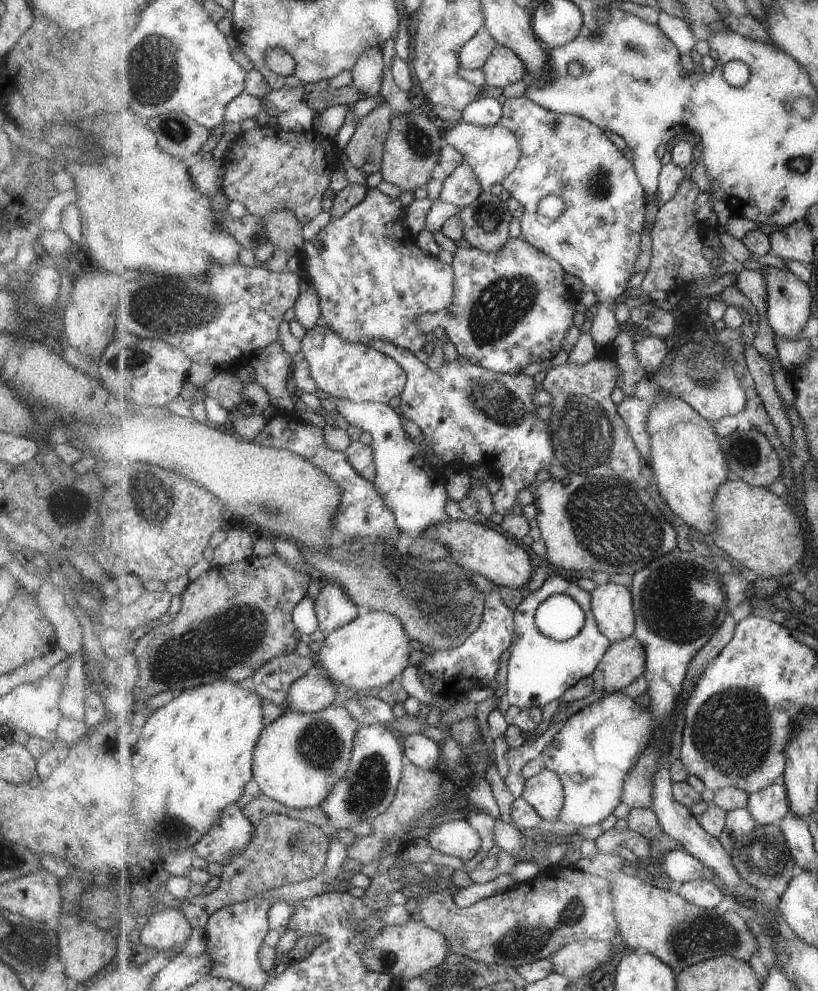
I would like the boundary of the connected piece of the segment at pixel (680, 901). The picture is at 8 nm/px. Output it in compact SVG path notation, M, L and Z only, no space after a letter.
M596 852L592 857L582 857L577 867L582 871L610 879L612 893L614 896L614 917L618 920L620 934L620 945L631 946L631 951L642 951L658 956L666 962L678 975L685 968L693 966L695 963L718 957L719 955L729 955L735 958L746 960L760 952L759 944L754 934L747 928L747 922L743 915L739 914L734 908L723 910L706 909L691 901L684 899L678 893L673 894L665 889L657 888L647 884L643 878L639 878L629 869L628 864L618 855L611 853Z

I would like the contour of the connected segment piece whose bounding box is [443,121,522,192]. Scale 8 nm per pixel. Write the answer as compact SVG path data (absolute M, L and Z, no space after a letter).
M457 123L443 136L444 142L453 146L463 154L465 161L477 174L484 192L489 192L491 186L502 184L510 176L522 160L522 145L516 135L504 125L478 126L470 123Z

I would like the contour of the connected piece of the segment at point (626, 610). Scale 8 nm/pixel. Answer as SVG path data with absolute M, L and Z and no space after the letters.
M614 583L597 586L592 592L592 609L599 628L612 643L634 636L636 612L629 587Z

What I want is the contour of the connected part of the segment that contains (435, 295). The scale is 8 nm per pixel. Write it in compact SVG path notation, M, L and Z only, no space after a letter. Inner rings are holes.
M371 187L368 190L367 199L362 204L359 204L356 208L353 208L348 214L345 214L345 216L343 216L341 219L331 217L329 224L327 224L327 226L325 226L324 228L322 228L319 231L316 238L314 240L307 241L306 244L304 245L304 248L303 248L303 251L301 254L303 255L302 260L303 260L303 263L306 265L306 271L308 272L308 274L305 275L305 279L307 281L311 281L312 283L314 283L316 285L316 289L319 292L320 300L321 300L320 306L322 309L322 320L325 321L324 323L327 325L327 327L331 331L334 331L335 333L337 333L338 336L341 337L342 340L345 340L346 342L364 343L364 342L366 342L367 339L382 339L383 341L388 341L389 343L392 343L393 345L399 346L400 348L409 350L410 352L413 352L413 353L414 352L421 352L421 350L423 351L425 346L427 346L427 344L429 342L427 342L426 333L415 323L415 318L418 318L421 315L426 314L426 313L440 312L441 310L450 308L451 304L454 303L456 291L455 291L455 286L454 286L455 272L454 272L453 266L449 265L449 264L445 264L445 262L442 262L437 257L427 255L417 245L416 236L413 235L411 230L409 230L409 228L407 228L407 226L405 226L405 224L404 224L404 214L405 214L405 207L403 207L403 204L401 204L401 202L399 202L398 199L393 199L393 198L390 198L389 196L386 196L383 192L380 192L377 187Z

